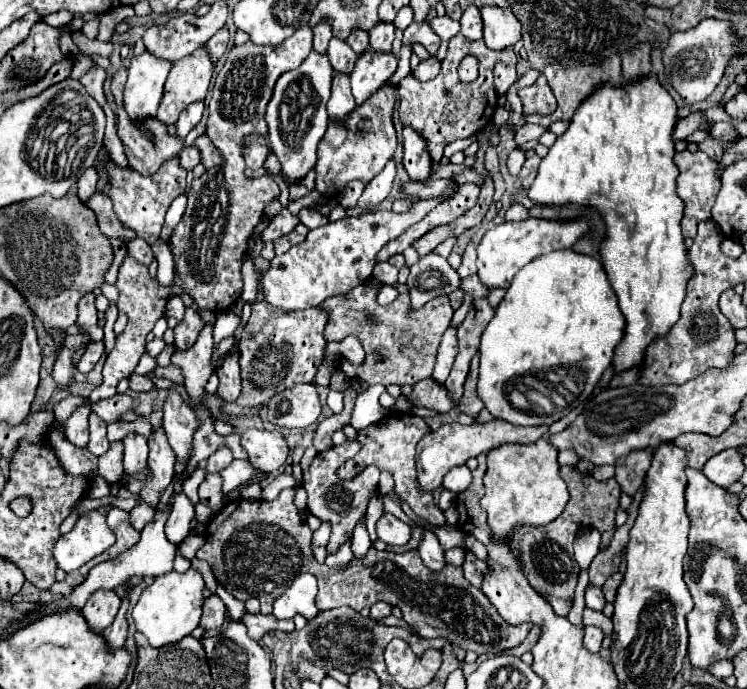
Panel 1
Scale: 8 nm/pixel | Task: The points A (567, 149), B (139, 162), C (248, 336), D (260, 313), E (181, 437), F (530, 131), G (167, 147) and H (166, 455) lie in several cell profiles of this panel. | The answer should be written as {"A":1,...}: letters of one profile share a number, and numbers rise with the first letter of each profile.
{"A":1,"B":2,"C":3,"D":3,"E":4,"F":5,"G":2,"H":6}

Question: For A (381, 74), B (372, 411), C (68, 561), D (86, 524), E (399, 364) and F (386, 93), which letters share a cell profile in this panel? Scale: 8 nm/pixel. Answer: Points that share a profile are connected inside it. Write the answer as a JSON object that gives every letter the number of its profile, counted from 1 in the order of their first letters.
{"A":1,"B":2,"C":3,"D":3,"E":4,"F":5}

